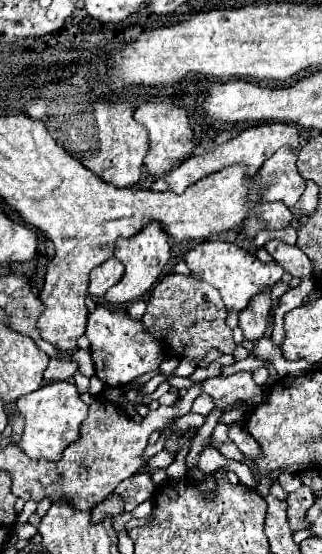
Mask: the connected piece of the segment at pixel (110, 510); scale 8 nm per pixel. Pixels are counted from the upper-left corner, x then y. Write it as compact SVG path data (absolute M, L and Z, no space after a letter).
M112 493L112 495L106 497L98 507L92 509L92 521L94 521L94 523L104 521L106 517L116 517L116 515L120 515L122 511L124 511L124 501L122 501L116 493Z

